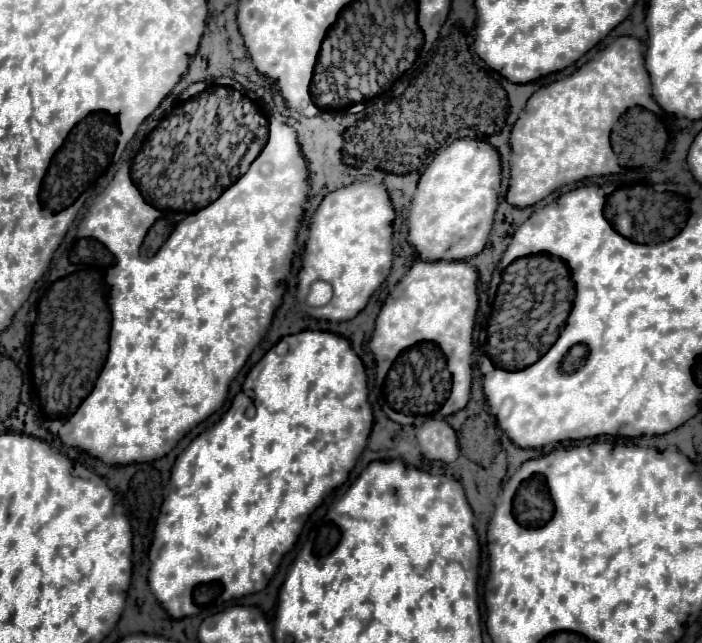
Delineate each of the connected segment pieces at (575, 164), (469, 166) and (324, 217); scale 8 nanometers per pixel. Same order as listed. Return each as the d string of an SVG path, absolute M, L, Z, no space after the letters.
M620 36L610 46L606 46L596 58L574 70L570 76L554 80L530 96L522 116L518 118L520 122L516 120L510 134L512 158L510 158L510 188L506 200L512 206L524 208L540 202L554 190L566 184L574 184L582 178L618 174L622 168L618 164L614 150L610 150L610 132L620 114L624 114L624 110L630 106L644 106L654 112L660 110L660 106L652 96L650 76L644 66L642 42L634 36Z
M460 138L442 148L422 174L410 208L408 242L424 260L470 260L482 252L494 224L502 166L498 150L480 138Z
M354 182L324 196L310 222L310 234L298 274L298 292L308 292L312 282L324 280L332 286L332 300L322 308L306 308L308 316L324 320L352 320L380 288L392 268L392 220L396 212L384 184Z

